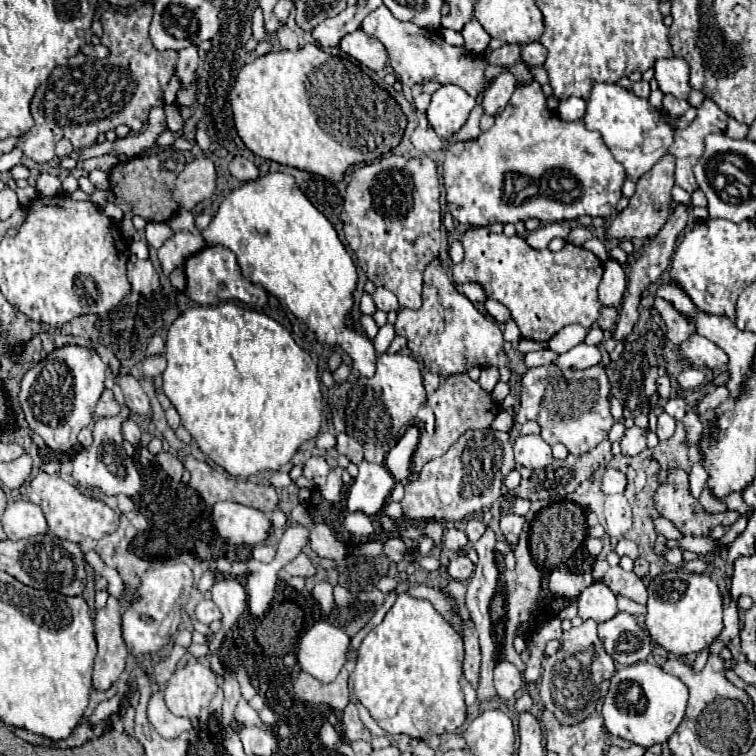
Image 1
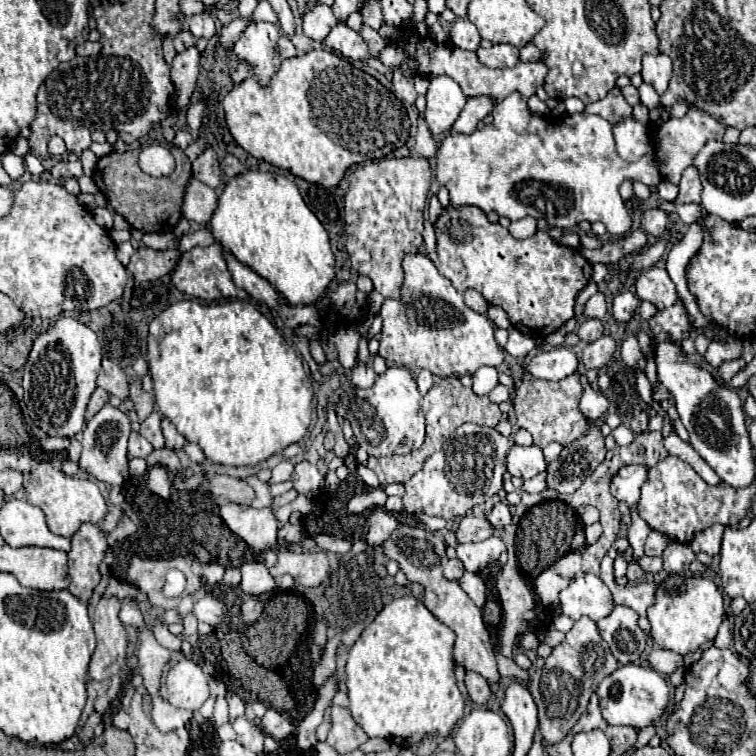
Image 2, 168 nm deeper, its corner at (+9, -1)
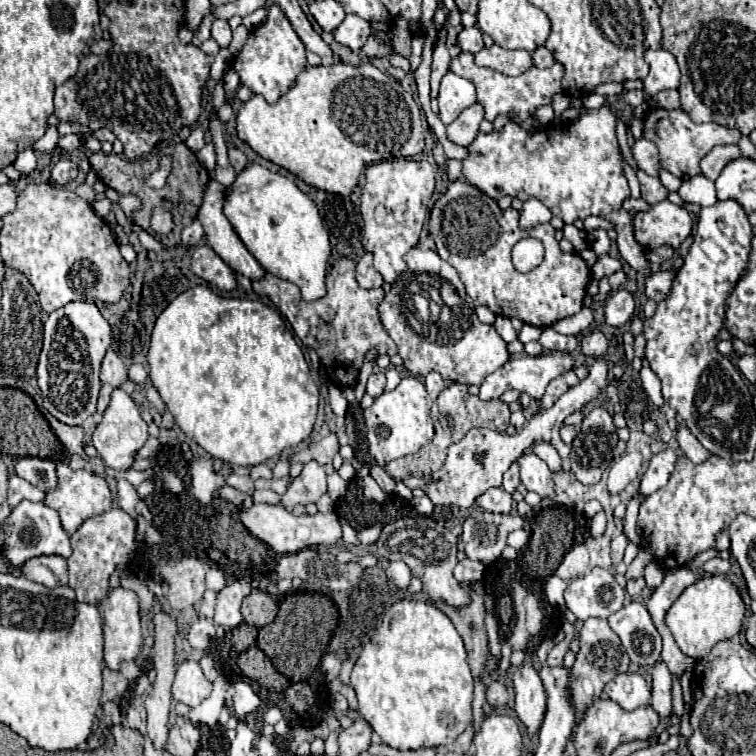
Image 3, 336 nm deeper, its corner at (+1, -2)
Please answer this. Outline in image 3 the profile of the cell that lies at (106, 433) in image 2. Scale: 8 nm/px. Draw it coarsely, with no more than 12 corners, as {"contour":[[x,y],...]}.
{"contour":[[114,389],[92,433],[104,465],[130,469],[148,439],[140,409]]}

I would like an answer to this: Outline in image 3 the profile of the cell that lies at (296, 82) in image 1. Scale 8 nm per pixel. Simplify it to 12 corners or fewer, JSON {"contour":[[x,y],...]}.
{"contour":[[368,61],[306,67],[238,137],[312,187],[424,151],[418,103]]}

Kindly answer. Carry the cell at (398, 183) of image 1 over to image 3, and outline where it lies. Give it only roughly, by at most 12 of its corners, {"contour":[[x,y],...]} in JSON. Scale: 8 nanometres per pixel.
{"contour":[[428,161],[372,163],[362,247],[394,285],[434,193]]}

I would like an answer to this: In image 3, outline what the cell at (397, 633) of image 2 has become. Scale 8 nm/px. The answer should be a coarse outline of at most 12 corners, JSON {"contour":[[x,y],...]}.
{"contour":[[430,601],[394,603],[350,685],[400,751],[472,723],[462,637]]}

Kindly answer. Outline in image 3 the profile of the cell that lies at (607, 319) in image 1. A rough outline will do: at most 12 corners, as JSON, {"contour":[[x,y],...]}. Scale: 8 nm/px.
{"contour":[[600,329],[582,339],[588,357],[600,357],[608,351],[608,339]]}

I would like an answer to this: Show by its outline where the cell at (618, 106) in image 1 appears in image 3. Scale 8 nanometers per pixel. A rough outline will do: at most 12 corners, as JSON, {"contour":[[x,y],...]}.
{"contour":[[646,137],[636,139],[632,155],[638,169],[658,175],[658,149]]}

